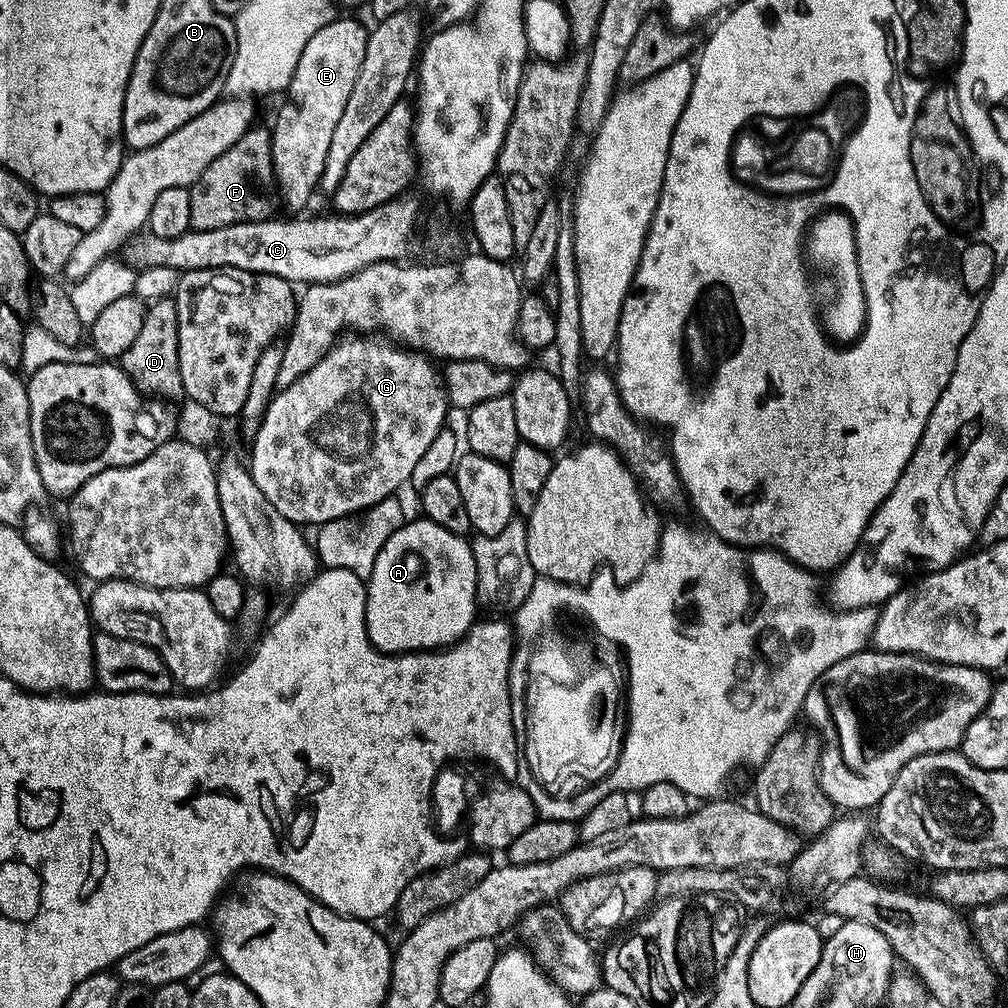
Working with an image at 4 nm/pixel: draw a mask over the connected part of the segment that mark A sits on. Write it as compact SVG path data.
M409 519L378 550L362 599L364 633L381 654L424 654L455 644L478 620L471 543L429 520Z

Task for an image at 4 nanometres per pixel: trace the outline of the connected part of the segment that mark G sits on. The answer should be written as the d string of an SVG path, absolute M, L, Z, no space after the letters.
M352 334L349 337L349 340L337 339L334 347L317 364L310 366L310 370L306 370L306 374L302 374L290 386L277 391L268 404L258 434L250 441L250 448L252 448L250 471L258 490L262 490L266 502L279 519L289 520L291 524L297 526L305 526L304 524L319 526L331 520L352 518L373 508L387 496L396 496L399 488L411 481L414 466L422 458L422 454L426 454L430 442L434 442L440 429L445 427L447 420L444 419L447 418L448 412L450 413L448 395L444 393L438 368L432 365L435 363L425 353L419 350L409 350L387 338L369 338L364 334Z

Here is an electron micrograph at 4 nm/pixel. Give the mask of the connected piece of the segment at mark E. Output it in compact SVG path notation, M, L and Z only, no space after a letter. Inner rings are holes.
M334 18L306 42L306 50L298 58L294 78L286 89L288 101L277 110L276 121L270 124L276 187L283 203L285 200L292 208L306 207L308 199L317 195L330 141L362 68L368 33L369 29L356 20Z

